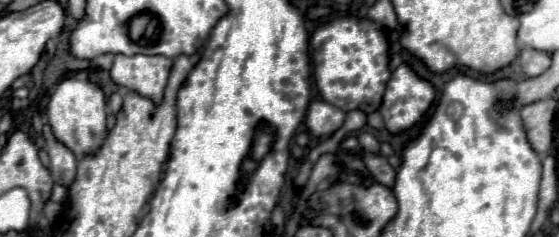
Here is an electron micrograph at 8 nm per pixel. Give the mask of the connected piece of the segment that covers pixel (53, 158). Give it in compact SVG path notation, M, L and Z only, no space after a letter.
M44 127L46 137L46 151L50 157L50 173L58 185L70 187L76 179L76 157L72 151L68 151L62 143L58 143L50 131L50 127Z

